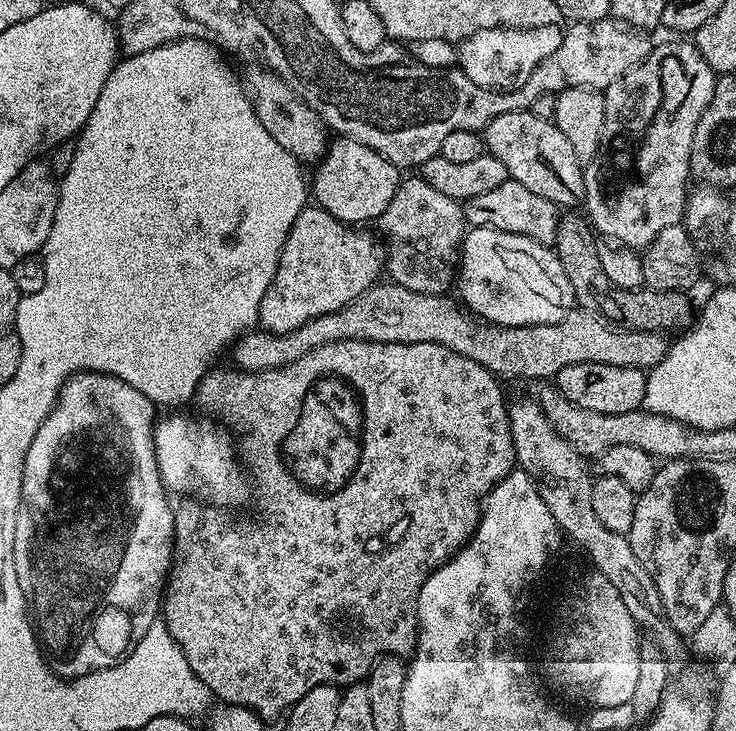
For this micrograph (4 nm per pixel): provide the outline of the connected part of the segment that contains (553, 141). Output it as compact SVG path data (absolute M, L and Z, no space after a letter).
M531 110L498 114L498 118L484 127L482 135L487 155L498 158L498 162L506 166L509 177L522 182L526 190L542 198L550 198L550 202L564 210L572 210L575 204L585 203L585 165L578 162L570 142L566 142L562 130L558 130L552 120L536 117Z

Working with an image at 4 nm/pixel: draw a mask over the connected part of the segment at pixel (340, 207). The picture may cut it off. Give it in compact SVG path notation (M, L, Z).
M349 136L333 139L329 143L328 151L320 159L320 163L315 165L313 172L316 173L313 176L311 173L310 176L310 192L315 203L319 207L325 208L334 219L353 226L367 225L367 220L379 221L380 215L386 210L386 206L390 206L390 198L394 198L402 179L401 169L386 158L382 158L380 152L370 150L370 146L352 140Z

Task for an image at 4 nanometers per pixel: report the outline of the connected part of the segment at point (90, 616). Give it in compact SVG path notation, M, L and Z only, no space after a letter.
M77 372L60 387L60 394L56 398L56 405L52 407L50 414L42 422L42 426L38 426L38 434L34 434L34 442L30 442L30 450L26 450L26 466L22 466L22 503L18 506L18 523L16 524L16 533L14 533L14 570L18 570L18 586L22 586L24 600L28 603L29 617L35 631L38 633L41 645L46 649L48 655L46 663L57 676L67 681L75 680L78 676L85 676L98 670L113 668L116 664L120 663L131 652L132 647L146 634L146 630L150 630L150 626L158 619L162 612L162 597L168 579L168 570L172 566L174 508L173 505L168 505L167 498L169 499L169 497L166 495L163 482L160 481L160 471L156 469L156 448L152 445L151 435L158 419L158 413L156 412L158 412L157 405L153 404L150 398L146 398L146 394L134 390L134 386L122 382L122 378L112 376L108 372Z

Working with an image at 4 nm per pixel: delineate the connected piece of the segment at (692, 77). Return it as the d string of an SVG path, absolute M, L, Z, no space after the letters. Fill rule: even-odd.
M672 38L669 44L655 45L654 51L662 62L662 102L658 114L649 122L648 144L640 152L640 176L648 188L628 188L624 200L610 211L598 216L599 231L613 236L613 241L633 250L643 250L649 242L658 238L666 226L681 223L684 218L686 197L690 191L690 154L698 122L714 98L717 73L702 58L695 43L684 38Z

